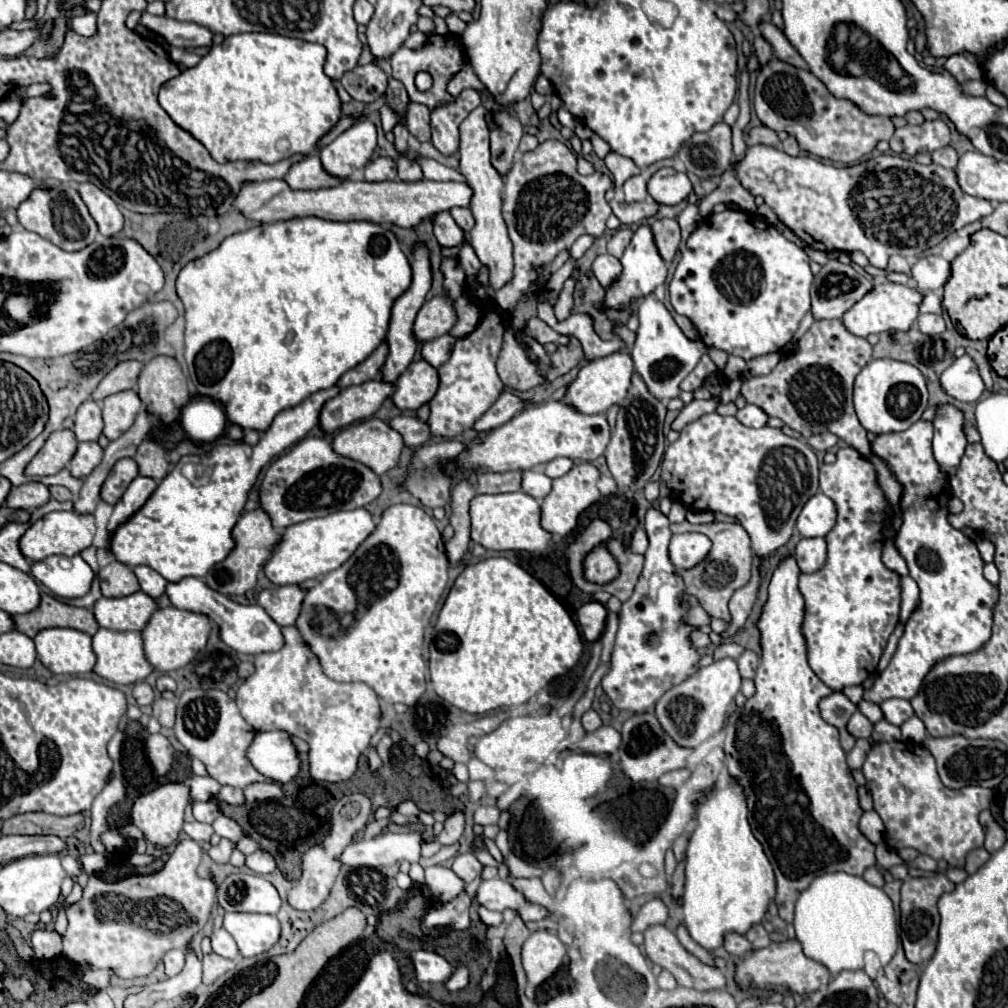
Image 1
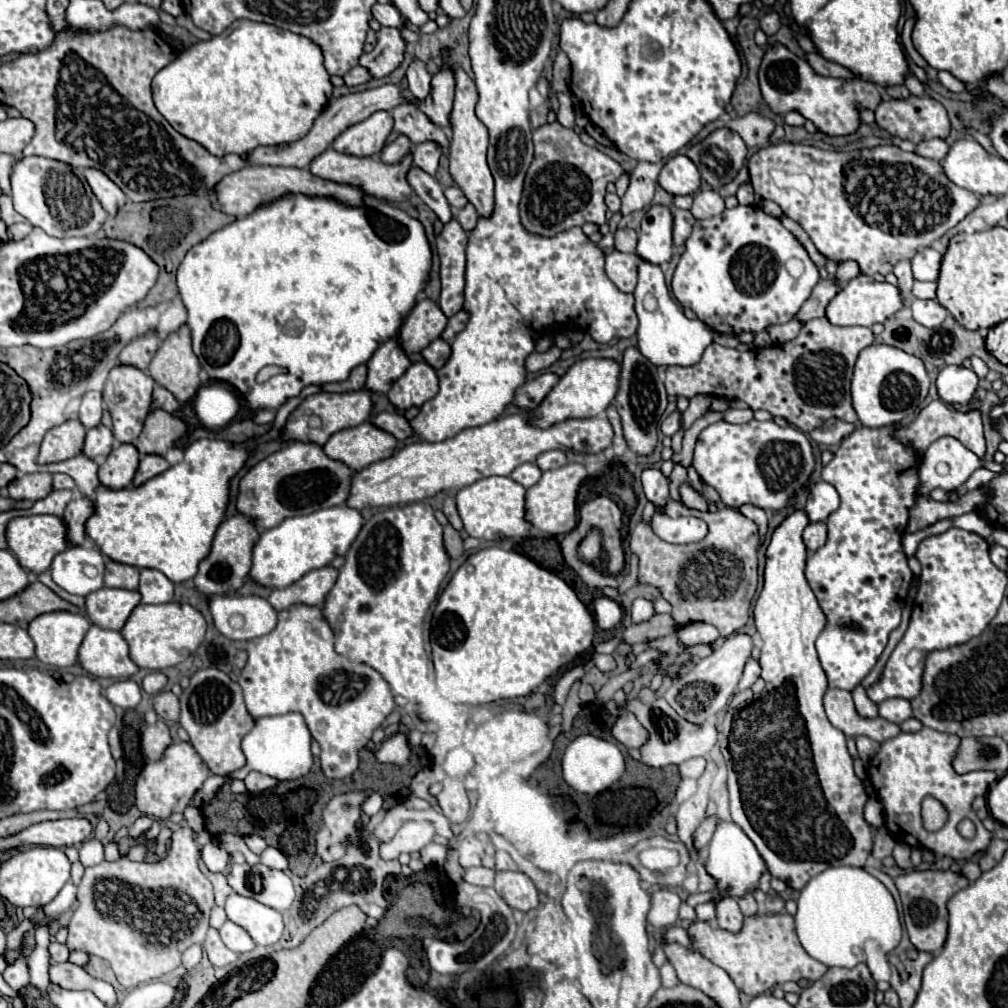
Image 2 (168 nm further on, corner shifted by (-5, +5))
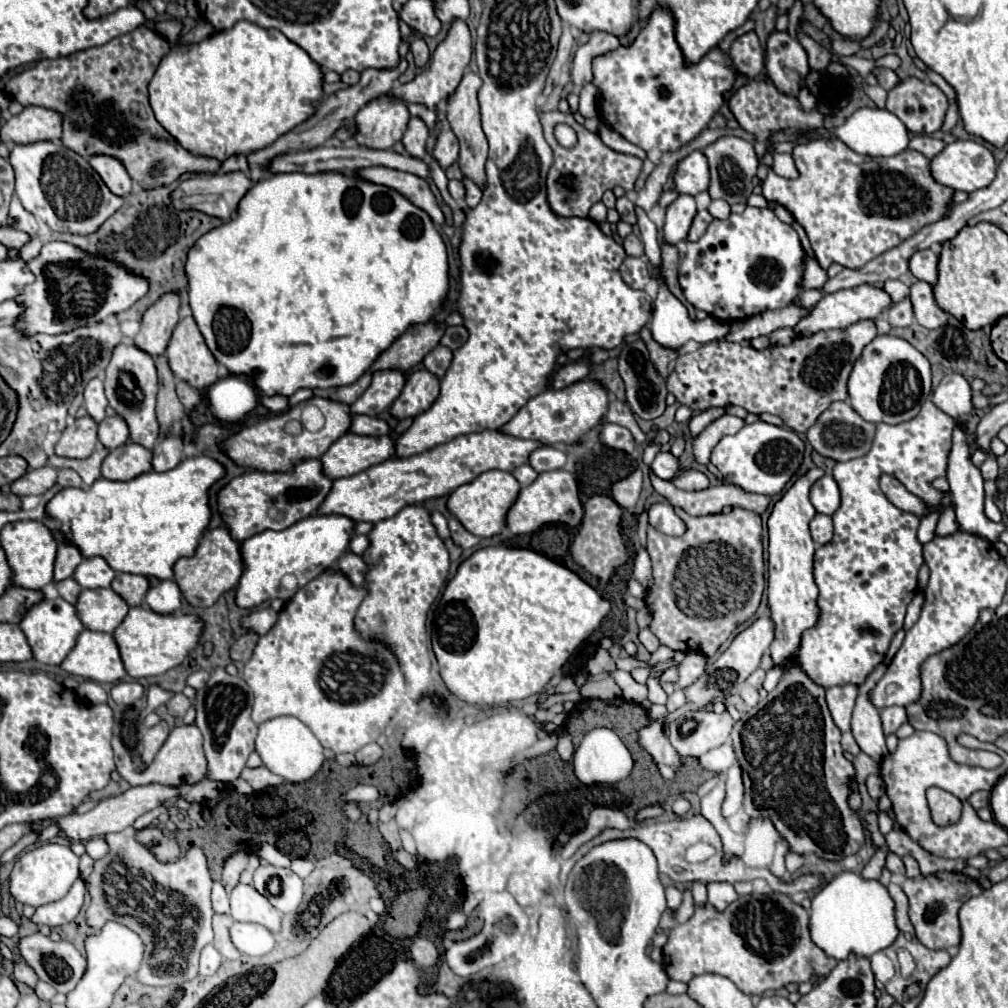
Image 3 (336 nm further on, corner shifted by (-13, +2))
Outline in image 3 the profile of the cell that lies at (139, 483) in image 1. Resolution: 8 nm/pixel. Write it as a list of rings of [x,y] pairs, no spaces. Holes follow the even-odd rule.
[[[166,435],[164,439],[160,439],[154,449],[154,459],[152,459],[152,469],[162,473],[162,471],[170,471],[174,469],[180,461],[182,461],[182,439],[180,437],[170,437]]]

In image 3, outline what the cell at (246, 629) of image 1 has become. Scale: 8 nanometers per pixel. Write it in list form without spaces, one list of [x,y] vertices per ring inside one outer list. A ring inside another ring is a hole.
[[[260,607],[252,609],[248,615],[242,617],[240,625],[242,629],[254,629],[258,635],[266,635],[278,621],[278,613],[272,607]]]

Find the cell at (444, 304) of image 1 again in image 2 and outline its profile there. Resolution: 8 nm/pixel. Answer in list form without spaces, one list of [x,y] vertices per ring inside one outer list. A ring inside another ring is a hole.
[[[422,298],[400,328],[398,334],[400,348],[406,354],[422,352],[432,340],[436,340],[442,334],[446,322],[448,318],[442,314],[442,310],[438,310],[438,304],[428,298]]]

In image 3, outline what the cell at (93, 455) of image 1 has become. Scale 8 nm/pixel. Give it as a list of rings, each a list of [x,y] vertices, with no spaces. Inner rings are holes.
[[[114,415],[114,417],[106,417],[100,425],[98,425],[98,439],[106,449],[116,449],[124,443],[128,443],[128,425],[124,423],[122,417]]]

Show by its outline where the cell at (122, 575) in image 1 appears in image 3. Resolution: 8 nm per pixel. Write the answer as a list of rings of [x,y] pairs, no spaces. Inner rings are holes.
[[[120,573],[112,581],[112,589],[126,599],[130,607],[140,605],[146,591],[148,591],[148,579],[144,575],[132,575],[132,573]]]

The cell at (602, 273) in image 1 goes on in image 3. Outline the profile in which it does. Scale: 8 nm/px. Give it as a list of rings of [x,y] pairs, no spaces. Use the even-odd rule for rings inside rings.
[[[626,257],[620,267],[622,279],[632,289],[644,289],[650,281],[650,267],[644,257]]]

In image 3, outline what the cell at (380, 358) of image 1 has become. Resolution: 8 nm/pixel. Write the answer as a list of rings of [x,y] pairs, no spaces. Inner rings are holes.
[[[366,371],[366,373],[364,373],[358,381],[354,381],[352,385],[346,385],[346,387],[330,387],[330,389],[314,389],[314,395],[352,405],[352,403],[368,389],[370,379],[372,379],[372,373]]]

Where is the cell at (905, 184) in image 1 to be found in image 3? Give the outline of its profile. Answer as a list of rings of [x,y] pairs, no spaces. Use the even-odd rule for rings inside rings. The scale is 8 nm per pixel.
[[[814,139],[796,145],[792,149],[792,157],[800,173],[798,179],[784,179],[776,175],[772,167],[768,167],[768,177],[762,183],[764,197],[784,205],[806,229],[822,269],[828,269],[832,263],[840,263],[848,269],[862,269],[866,261],[872,261],[884,251],[896,247],[906,237],[918,233],[918,229],[940,221],[952,209],[954,189],[938,185],[930,173],[930,159],[912,149],[906,149],[894,157],[870,157],[852,151],[840,139]]]

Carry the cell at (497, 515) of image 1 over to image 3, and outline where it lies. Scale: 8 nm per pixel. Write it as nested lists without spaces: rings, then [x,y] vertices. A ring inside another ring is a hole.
[[[486,471],[472,483],[458,487],[448,497],[448,509],[472,535],[494,537],[506,529],[506,513],[510,511],[510,505],[514,505],[514,497],[518,497],[518,489],[520,483],[512,473]]]

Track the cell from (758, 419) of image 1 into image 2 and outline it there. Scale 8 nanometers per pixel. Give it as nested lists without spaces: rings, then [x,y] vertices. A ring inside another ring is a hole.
[[[728,408],[724,412],[724,420],[730,422],[730,424],[746,424],[752,420],[752,410],[746,408],[746,410],[734,410],[734,408]]]

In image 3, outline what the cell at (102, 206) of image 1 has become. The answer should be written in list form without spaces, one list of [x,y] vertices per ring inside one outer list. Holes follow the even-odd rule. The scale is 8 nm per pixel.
[[[96,155],[90,157],[90,165],[114,195],[126,199],[132,193],[132,179],[118,159]]]

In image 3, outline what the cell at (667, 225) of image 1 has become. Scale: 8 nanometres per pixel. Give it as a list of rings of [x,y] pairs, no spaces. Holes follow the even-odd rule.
[[[700,207],[696,217],[694,217],[694,221],[692,221],[692,227],[690,227],[690,233],[688,233],[688,241],[698,241],[698,237],[702,237],[702,233],[706,231],[710,221],[712,221],[710,213],[704,207]]]

